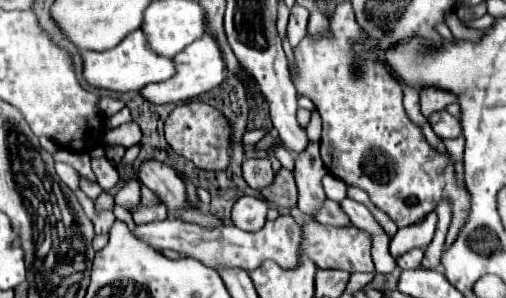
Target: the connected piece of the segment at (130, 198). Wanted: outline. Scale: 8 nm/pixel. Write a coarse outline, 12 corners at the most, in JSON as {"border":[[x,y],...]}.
{"border":[[127,181],[115,195],[115,203],[133,209],[141,203],[139,181]]}

